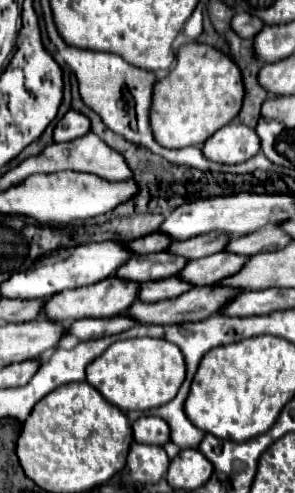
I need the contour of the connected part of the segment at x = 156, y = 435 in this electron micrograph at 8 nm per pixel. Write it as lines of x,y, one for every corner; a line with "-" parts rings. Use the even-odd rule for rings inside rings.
142,416
132,424
132,436
140,444
166,444
170,440
168,424
156,416

